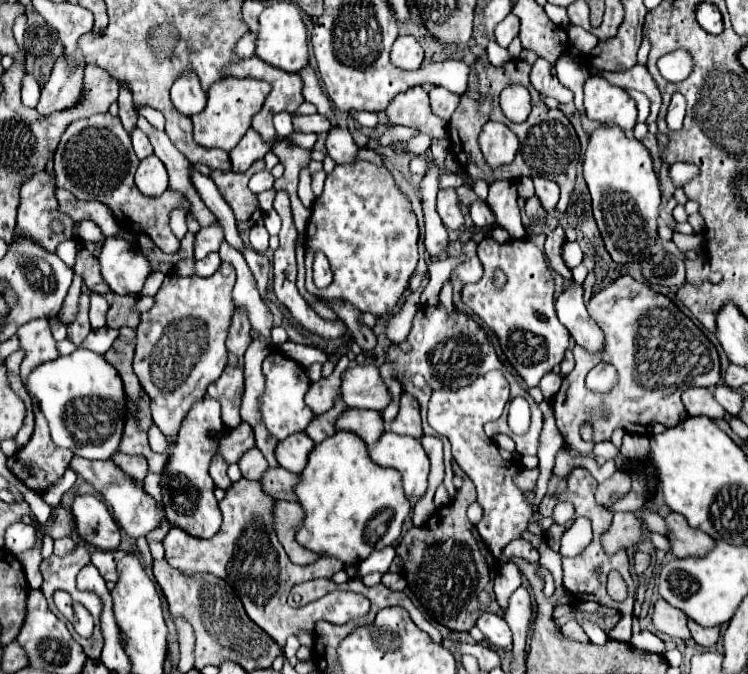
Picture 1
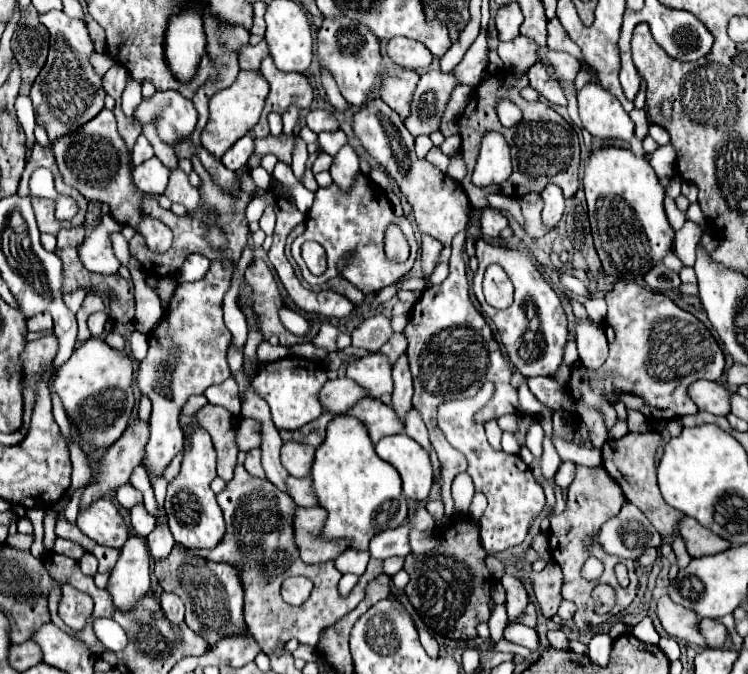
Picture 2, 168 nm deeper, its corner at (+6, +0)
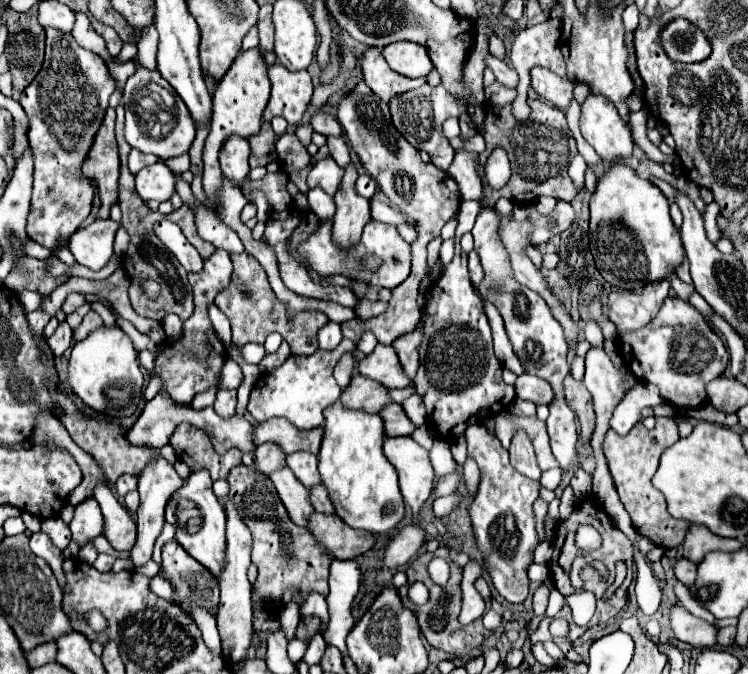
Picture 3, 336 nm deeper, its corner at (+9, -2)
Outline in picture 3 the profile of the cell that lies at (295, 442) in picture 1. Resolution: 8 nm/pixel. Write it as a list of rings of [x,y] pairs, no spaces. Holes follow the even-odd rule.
[[[292,452],[286,456],[286,466],[294,472],[294,476],[306,486],[310,488],[312,484],[320,484],[320,474],[318,474],[318,458],[312,452]]]

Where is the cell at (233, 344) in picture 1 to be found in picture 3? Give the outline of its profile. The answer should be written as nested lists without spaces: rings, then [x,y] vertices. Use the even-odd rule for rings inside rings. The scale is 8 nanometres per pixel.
[[[226,360],[222,368],[219,389],[237,389],[242,381],[240,366],[232,360]]]

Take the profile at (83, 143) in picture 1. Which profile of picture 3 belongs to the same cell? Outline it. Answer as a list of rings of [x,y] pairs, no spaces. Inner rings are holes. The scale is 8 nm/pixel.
[[[114,108],[106,110],[106,116],[94,136],[90,152],[82,164],[82,174],[94,182],[100,196],[98,218],[110,218],[110,208],[118,202],[118,146],[114,138]]]

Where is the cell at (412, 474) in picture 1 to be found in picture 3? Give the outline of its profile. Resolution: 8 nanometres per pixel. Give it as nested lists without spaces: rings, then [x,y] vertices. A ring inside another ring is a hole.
[[[400,436],[384,440],[384,456],[400,476],[404,502],[418,512],[434,488],[434,470],[428,452],[410,436]]]

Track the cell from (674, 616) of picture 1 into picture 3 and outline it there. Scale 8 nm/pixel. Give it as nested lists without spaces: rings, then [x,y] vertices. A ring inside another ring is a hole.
[[[680,602],[670,608],[670,628],[680,642],[712,648],[716,644],[716,626],[692,616]]]

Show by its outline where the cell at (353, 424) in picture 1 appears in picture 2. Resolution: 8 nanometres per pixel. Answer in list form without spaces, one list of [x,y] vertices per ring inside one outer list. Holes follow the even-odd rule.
[[[375,398],[359,400],[347,414],[367,424],[373,444],[377,444],[383,436],[399,434],[403,430],[403,422],[399,422],[399,416],[395,414],[395,410],[391,410],[391,406]]]

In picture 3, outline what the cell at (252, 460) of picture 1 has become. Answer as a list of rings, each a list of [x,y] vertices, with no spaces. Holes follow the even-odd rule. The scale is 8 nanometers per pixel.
[[[260,444],[254,454],[256,454],[254,468],[262,474],[274,472],[276,468],[280,468],[280,464],[286,464],[286,454],[280,452],[276,444]]]

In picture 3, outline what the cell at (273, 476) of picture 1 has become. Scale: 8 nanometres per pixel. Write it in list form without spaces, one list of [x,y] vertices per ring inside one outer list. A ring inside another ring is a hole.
[[[322,484],[314,486],[312,490],[308,490],[308,494],[310,494],[308,498],[310,498],[310,502],[312,502],[312,506],[314,506],[316,512],[324,512],[324,514],[332,514],[332,512],[334,512],[332,502],[328,500],[328,496],[326,496]]]

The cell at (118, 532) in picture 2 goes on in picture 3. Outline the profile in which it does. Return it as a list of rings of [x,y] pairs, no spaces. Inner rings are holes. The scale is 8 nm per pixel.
[[[98,482],[94,488],[94,496],[102,508],[104,514],[104,530],[102,536],[112,544],[114,550],[122,552],[132,548],[134,536],[136,536],[136,522],[128,514],[128,510],[114,498],[114,494],[108,490],[104,482]]]

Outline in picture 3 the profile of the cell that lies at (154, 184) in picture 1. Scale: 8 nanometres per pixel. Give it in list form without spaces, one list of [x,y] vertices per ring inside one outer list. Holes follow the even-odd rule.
[[[158,160],[156,164],[146,166],[136,174],[136,192],[144,202],[170,200],[174,192],[174,174],[162,160]]]

